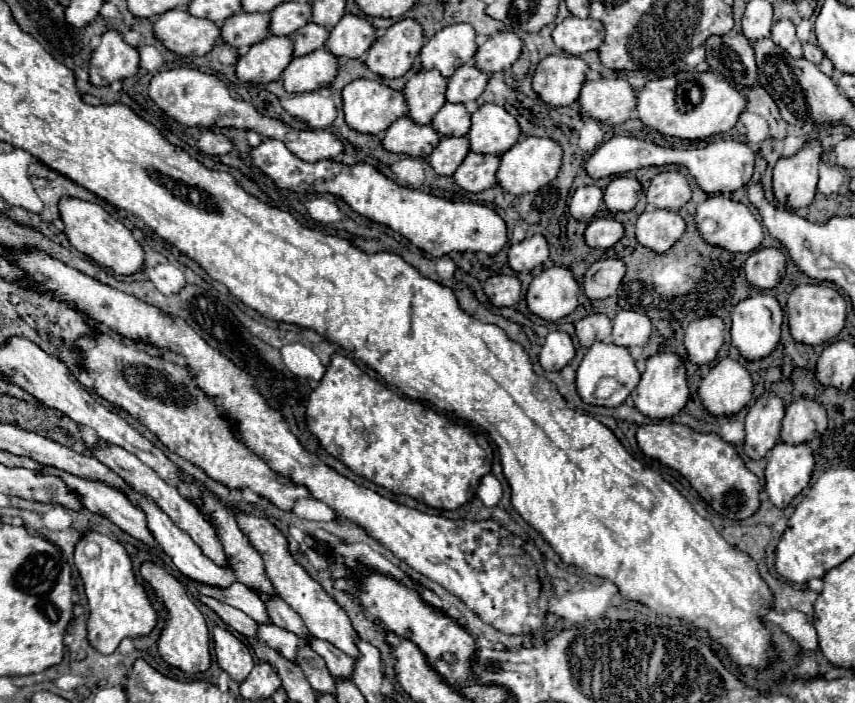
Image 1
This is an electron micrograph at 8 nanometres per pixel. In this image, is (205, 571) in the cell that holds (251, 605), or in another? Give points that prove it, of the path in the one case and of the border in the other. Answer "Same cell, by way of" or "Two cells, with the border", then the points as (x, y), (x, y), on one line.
Two cells, with the border (193, 581), (199, 581), (199, 584), (213, 585), (215, 586), (215, 588), (226, 588), (237, 580)

